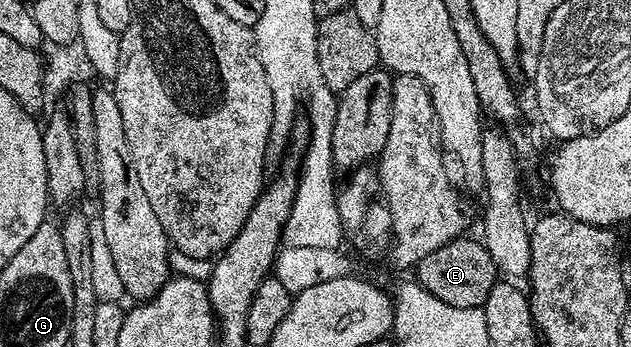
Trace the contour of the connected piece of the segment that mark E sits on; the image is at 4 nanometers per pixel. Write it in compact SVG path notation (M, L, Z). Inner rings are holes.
M461 237L436 248L415 266L418 284L450 307L463 309L481 308L500 274L486 246L477 238Z

